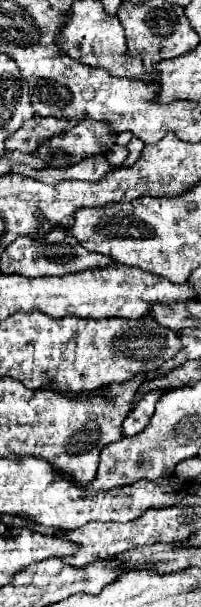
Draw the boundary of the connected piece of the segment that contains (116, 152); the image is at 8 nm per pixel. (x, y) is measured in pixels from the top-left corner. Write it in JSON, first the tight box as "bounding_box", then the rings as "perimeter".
{"bounding_box":[105,144,129,168],"perimeter":[[[113,144],[113,148],[109,148],[109,152],[105,154],[105,158],[109,158],[109,164],[111,164],[113,168],[123,166],[123,162],[127,160],[127,156],[129,156],[127,148],[123,148],[123,146],[119,146],[119,144]]]}

